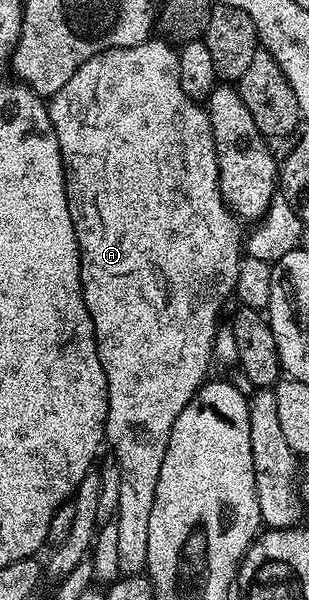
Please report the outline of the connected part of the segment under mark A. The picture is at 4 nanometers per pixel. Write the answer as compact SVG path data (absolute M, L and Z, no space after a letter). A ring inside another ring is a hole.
M150 39L144 41L142 45L135 47L123 47L122 49L109 49L105 53L95 55L59 87L59 91L54 93L48 102L51 123L55 127L55 139L59 139L59 151L61 152L61 162L65 168L65 190L67 191L67 207L71 211L71 223L75 227L77 242L81 248L81 294L85 296L85 306L93 320L93 334L97 336L97 354L99 363L107 375L107 415L105 416L105 441L107 445L113 448L112 457L115 464L119 467L119 503L117 504L117 516L115 520L119 527L119 569L125 575L137 575L145 569L147 563L147 527L151 520L151 507L155 503L155 483L159 483L159 471L163 467L163 455L167 455L167 443L171 439L171 427L175 427L175 419L179 419L179 411L187 407L187 403L197 393L197 390L205 384L209 369L209 360L213 357L213 340L217 337L217 316L221 313L221 308L225 305L225 296L232 294L237 287L237 276L243 256L243 233L241 237L242 222L229 212L225 205L225 200L221 197L221 188L219 187L219 167L217 166L217 156L215 155L215 139L213 138L213 128L209 122L209 114L198 102L187 96L183 87L179 83L179 53L174 46L170 45L164 39Z

